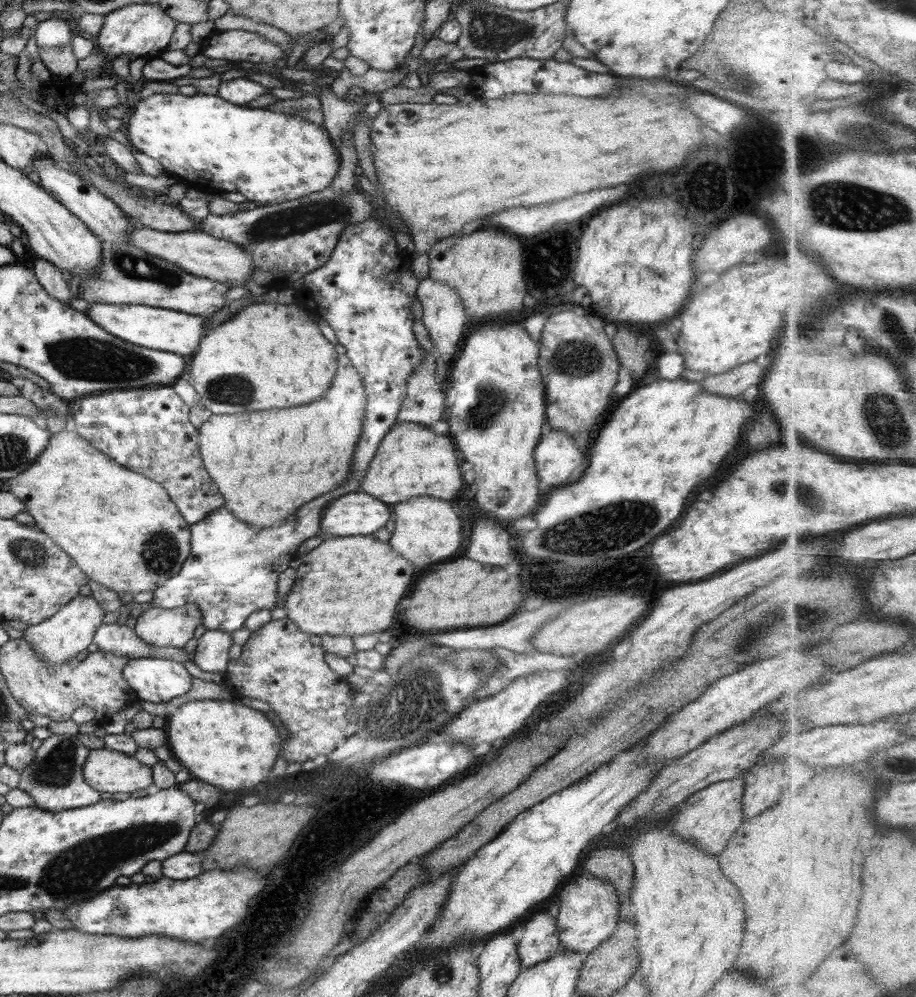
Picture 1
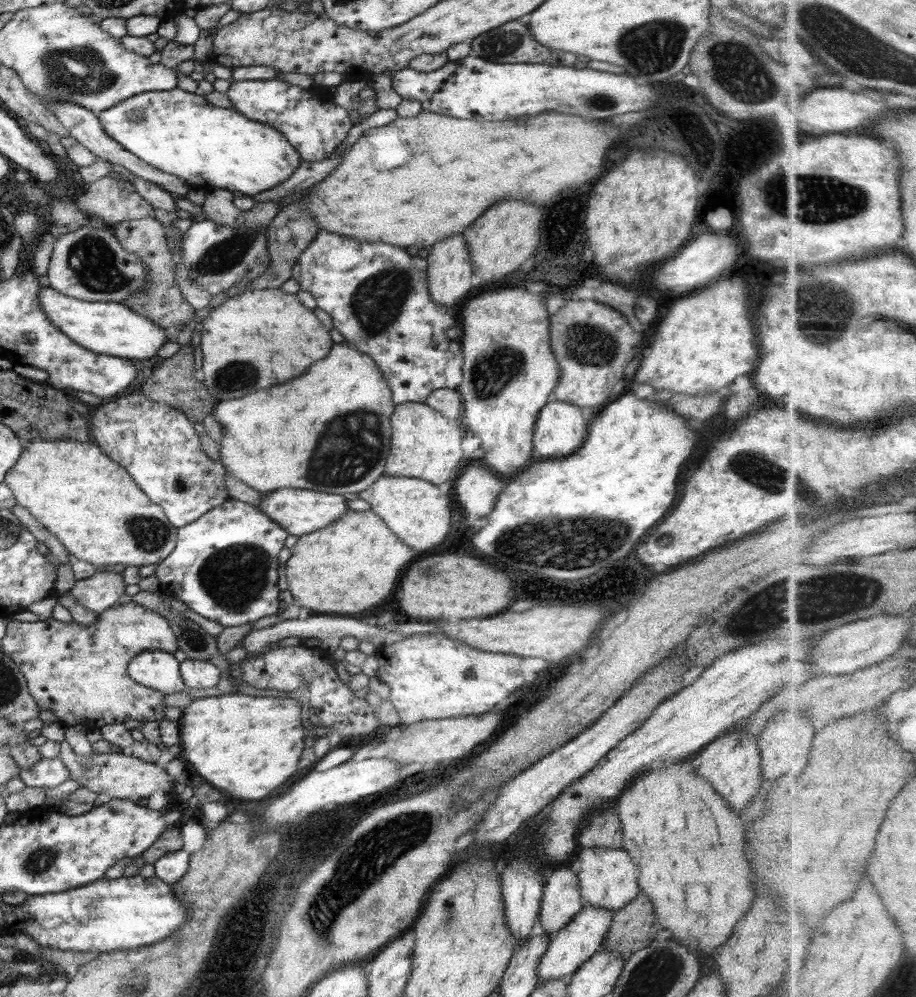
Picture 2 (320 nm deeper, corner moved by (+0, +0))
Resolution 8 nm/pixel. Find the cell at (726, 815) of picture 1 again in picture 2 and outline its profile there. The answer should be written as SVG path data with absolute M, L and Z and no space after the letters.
M732 730L703 746L694 757L700 762L696 772L705 778L732 810L742 810L756 796L763 783L763 768L758 739L750 733Z

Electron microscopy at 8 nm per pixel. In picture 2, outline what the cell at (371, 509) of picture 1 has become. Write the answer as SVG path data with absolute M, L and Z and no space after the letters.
M281 488L280 490L261 493L260 505L257 507L288 534L298 537L319 531L350 511L344 495L333 495L328 494L328 492L299 488Z

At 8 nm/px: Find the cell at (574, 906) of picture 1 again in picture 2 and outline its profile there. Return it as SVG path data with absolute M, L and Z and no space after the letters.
M582 847L578 861L582 870L576 872L580 894L588 905L615 911L632 902L641 891L636 863L624 848Z

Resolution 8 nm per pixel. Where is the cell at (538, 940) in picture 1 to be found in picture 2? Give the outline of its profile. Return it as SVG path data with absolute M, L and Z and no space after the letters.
M569 864L557 866L545 880L538 929L551 936L564 928L585 904L580 894L579 880L572 868Z

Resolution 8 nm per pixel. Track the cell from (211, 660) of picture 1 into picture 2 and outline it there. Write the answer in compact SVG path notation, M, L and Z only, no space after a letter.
M188 658L179 663L179 671L186 690L216 687L222 672L211 662Z

